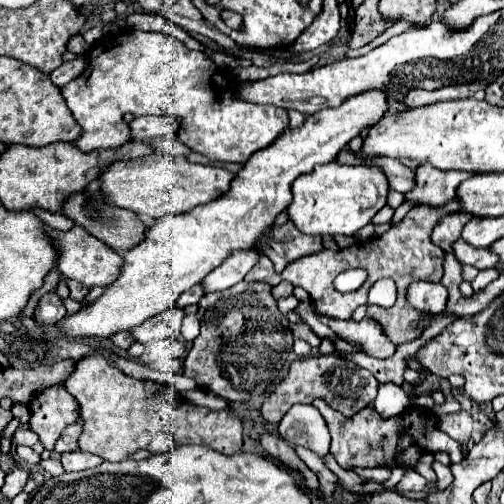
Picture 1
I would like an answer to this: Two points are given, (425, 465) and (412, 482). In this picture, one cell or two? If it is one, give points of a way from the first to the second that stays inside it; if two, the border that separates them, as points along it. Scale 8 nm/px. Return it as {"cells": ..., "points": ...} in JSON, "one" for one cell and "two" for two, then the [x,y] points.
{"cells":"two","points":[[415,470],[416,472],[418,472],[418,474],[424,476],[426,480],[429,480],[430,482],[435,482]]}

